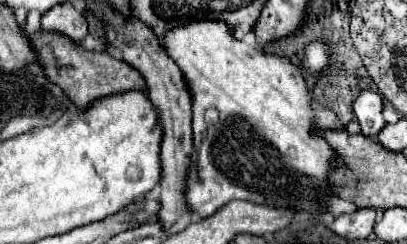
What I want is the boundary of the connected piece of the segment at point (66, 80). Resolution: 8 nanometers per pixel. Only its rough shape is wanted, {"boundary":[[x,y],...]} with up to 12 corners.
{"boundary":[[60,33],[28,37],[46,77],[78,109],[146,91],[140,73]]}

